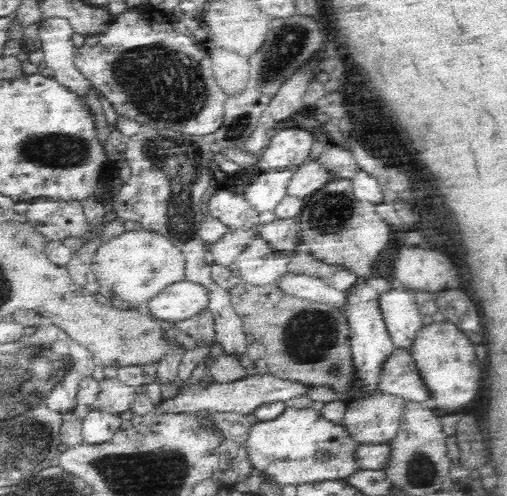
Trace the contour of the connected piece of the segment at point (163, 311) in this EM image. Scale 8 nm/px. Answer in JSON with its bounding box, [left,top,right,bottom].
[149,278,211,322]

